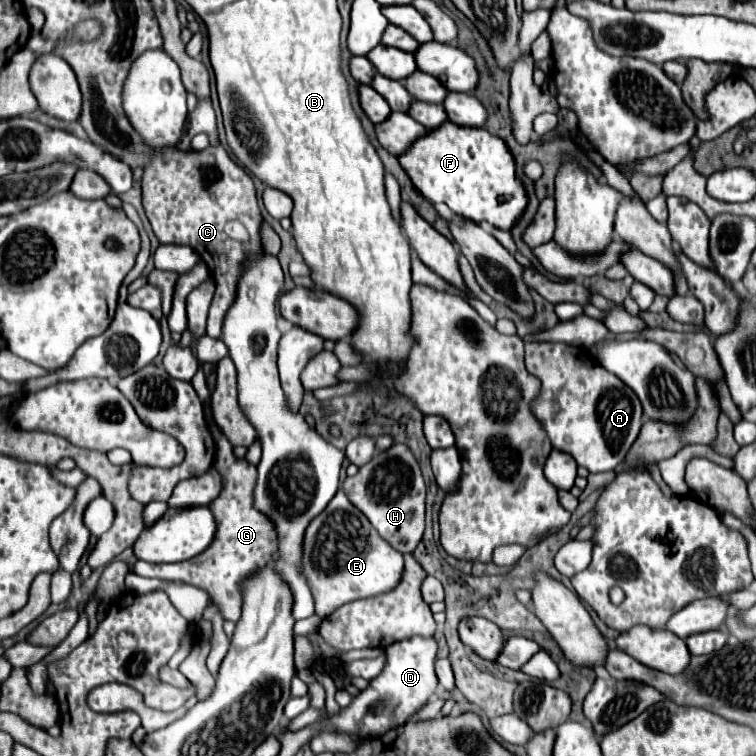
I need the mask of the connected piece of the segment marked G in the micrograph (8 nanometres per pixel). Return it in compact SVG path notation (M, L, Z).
M211 422L209 426L211 436L215 440L215 468L223 472L225 486L223 494L209 504L215 520L219 522L219 534L211 544L211 550L187 560L170 564L153 564L137 560L135 574L145 578L167 578L171 582L183 582L191 586L203 586L209 592L211 602L219 606L225 620L237 622L241 618L243 606L243 586L241 582L247 580L257 570L265 568L271 562L271 554L275 552L275 532L267 526L267 518L251 508L251 486L255 486L255 466L247 460L239 460L233 456L233 446L225 438L225 434Z

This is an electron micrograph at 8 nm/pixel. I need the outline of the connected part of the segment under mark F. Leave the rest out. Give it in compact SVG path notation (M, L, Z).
M447 122L447 126L443 126L443 130L437 132L429 132L427 138L419 138L419 142L407 152L403 154L403 158L399 158L401 166L405 168L405 172L409 174L413 186L433 204L445 204L449 206L449 210L457 216L463 216L471 222L489 222L491 226L499 228L499 230L511 230L519 218L525 214L529 198L525 192L523 182L517 178L517 164L515 164L515 156L509 152L507 144L497 138L491 136L485 128L463 128L463 126L455 126L453 122Z

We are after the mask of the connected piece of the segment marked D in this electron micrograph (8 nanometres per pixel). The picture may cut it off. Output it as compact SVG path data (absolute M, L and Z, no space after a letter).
M413 636L387 646L387 662L383 672L371 680L367 690L353 698L349 708L343 708L337 716L329 716L321 726L329 730L359 734L363 738L375 738L399 724L405 724L407 716L417 712L437 690L437 676L433 670L437 650L439 646L433 636Z

